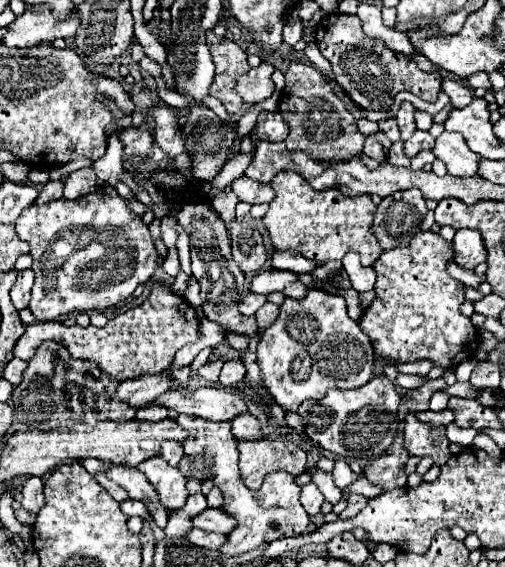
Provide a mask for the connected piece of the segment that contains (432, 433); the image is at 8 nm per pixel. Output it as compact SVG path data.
M413 413L405 419L405 449L417 457L431 457L435 465L445 465L451 457L445 427L421 423Z

